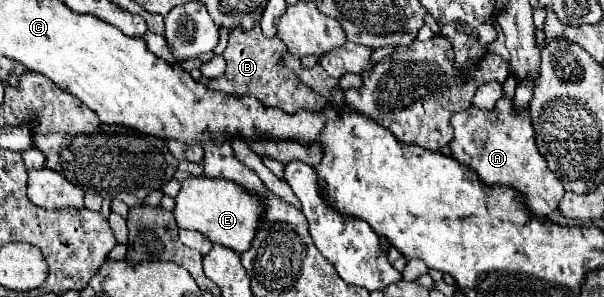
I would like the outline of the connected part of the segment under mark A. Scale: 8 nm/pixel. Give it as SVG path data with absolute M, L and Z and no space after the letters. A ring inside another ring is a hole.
M501 97L491 111L469 107L451 117L451 127L455 129L451 151L453 159L469 165L485 185L511 185L523 193L527 193L529 209L541 217L555 211L559 199L565 195L563 185L557 175L549 171L547 161L539 155L535 143L535 131L531 125L529 111L517 111L513 99Z

